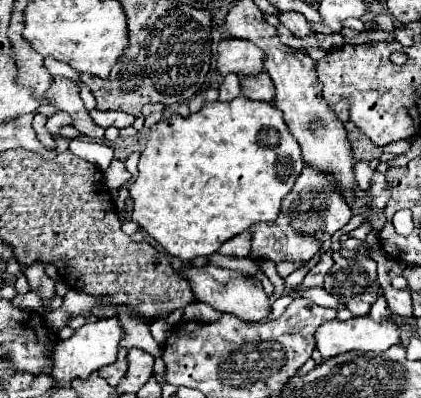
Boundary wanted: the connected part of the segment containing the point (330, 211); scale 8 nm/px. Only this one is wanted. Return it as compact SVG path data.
M304 167L302 175L290 189L290 195L282 201L282 211L278 215L278 223L258 223L250 227L252 231L252 257L254 259L272 259L280 261L310 261L318 255L324 241L330 239L336 231L340 231L352 219L352 211L338 195L338 187L334 187L334 179L330 175L322 175L322 171L314 171L314 167Z

